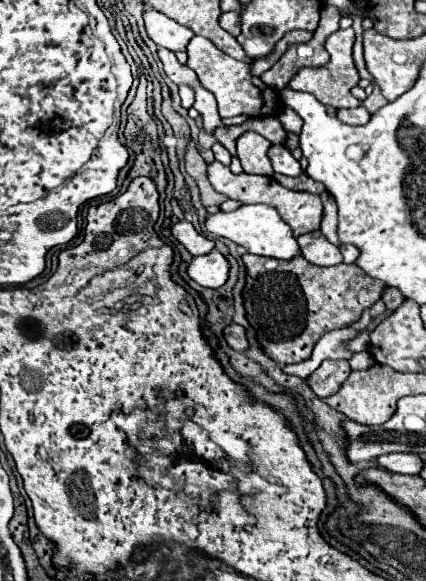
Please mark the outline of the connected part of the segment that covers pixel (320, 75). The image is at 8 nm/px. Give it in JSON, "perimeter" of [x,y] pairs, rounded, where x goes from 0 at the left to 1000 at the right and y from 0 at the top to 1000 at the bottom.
{"perimeter":[[[793,50],[765,67],[765,88],[775,91],[775,105],[761,115],[709,115],[700,126],[681,136],[676,150],[690,157],[718,157],[732,160],[751,177],[784,184],[784,188],[822,188],[840,184],[845,174],[826,167],[822,153],[845,139],[845,129],[831,115],[826,102],[826,77],[831,77],[831,50]]]}

